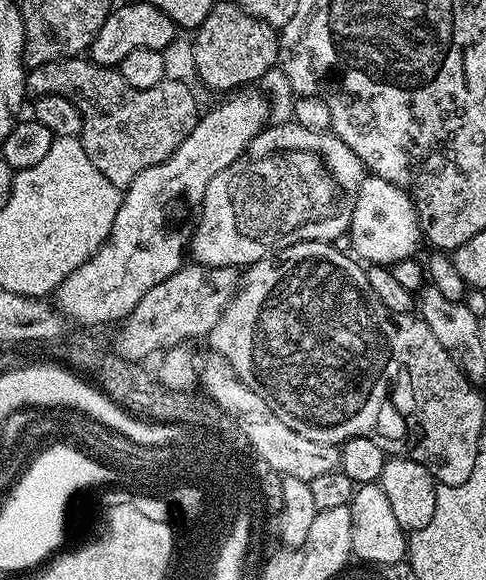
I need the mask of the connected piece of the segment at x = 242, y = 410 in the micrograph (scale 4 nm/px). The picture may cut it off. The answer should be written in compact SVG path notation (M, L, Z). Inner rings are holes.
M213 356L205 367L202 365L199 382L202 387L205 385L204 393L234 422L258 457L267 460L276 474L308 483L315 480L315 476L340 467L341 451L337 446L328 446L319 440L307 440L307 436L291 432L291 428L279 420L276 409L266 399L234 376L233 367L224 358Z

